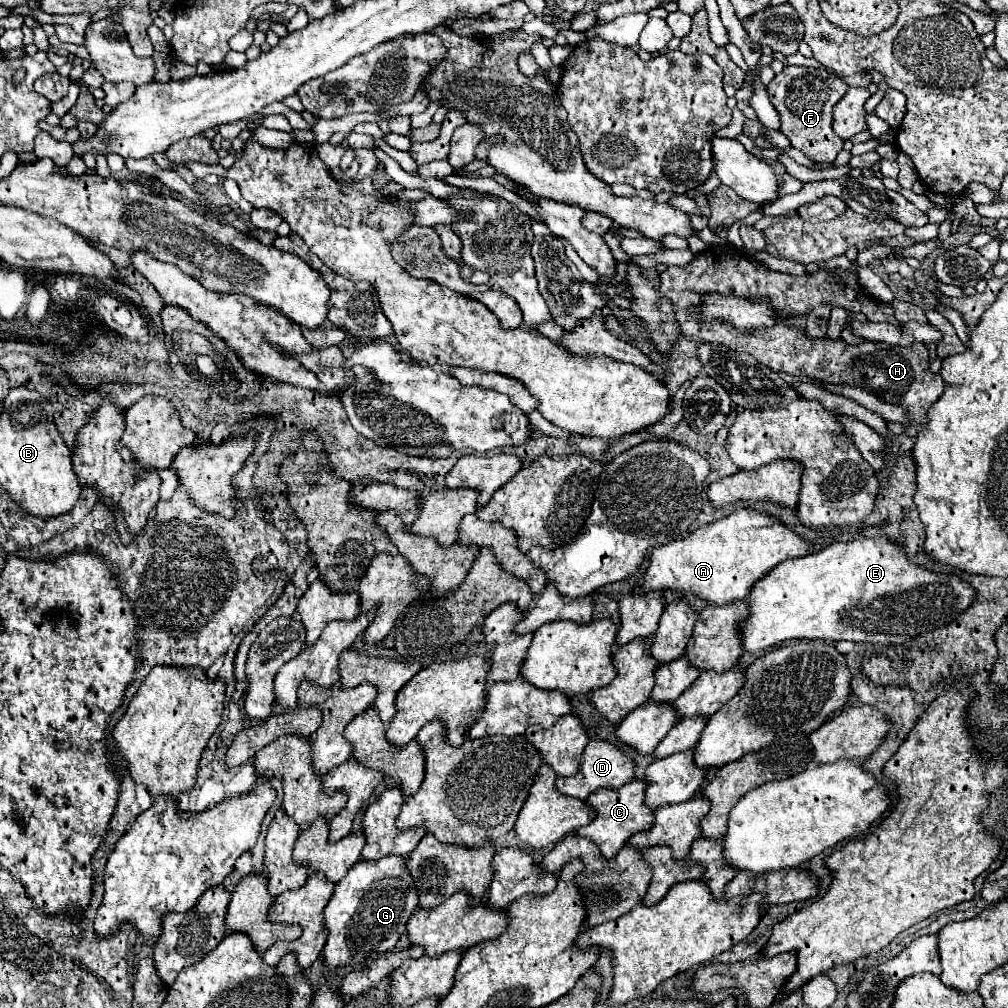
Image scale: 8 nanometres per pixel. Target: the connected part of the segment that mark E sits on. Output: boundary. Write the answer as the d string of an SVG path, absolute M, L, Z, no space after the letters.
M860 536L850 542L834 542L820 552L774 566L774 570L770 570L770 574L766 574L766 578L762 578L754 590L750 590L750 598L744 600L748 616L738 622L738 632L744 652L750 654L762 652L786 640L822 640L826 644L836 640L904 644L920 634L950 624L950 620L964 612L972 600L974 588L970 588L958 576L928 572L914 566L906 558L904 548L886 540L884 536Z

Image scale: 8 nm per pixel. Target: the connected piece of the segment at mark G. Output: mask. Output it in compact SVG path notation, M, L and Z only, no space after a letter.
M386 856L380 860L372 860L372 862L368 860L356 862L350 868L350 872L336 884L332 898L324 908L324 926L328 930L328 940L322 952L322 962L330 970L338 970L344 966L360 964L360 958L362 958L362 964L368 964L370 960L378 958L378 954L386 954L394 950L396 942L406 932L406 922L416 910L416 904L418 904L418 894L406 870L406 858Z

